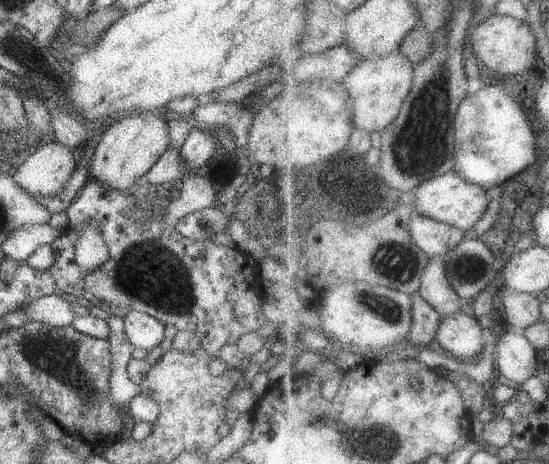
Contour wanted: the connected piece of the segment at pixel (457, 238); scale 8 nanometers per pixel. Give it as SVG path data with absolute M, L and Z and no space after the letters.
M417 213L412 216L411 228L416 242L431 257L445 256L445 253L454 250L468 235L459 226Z

